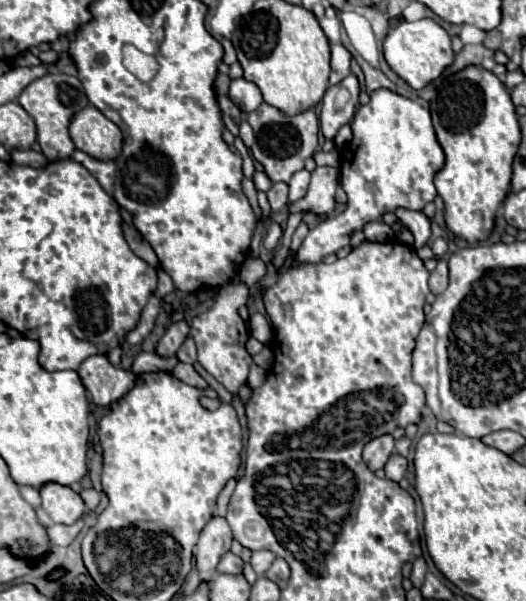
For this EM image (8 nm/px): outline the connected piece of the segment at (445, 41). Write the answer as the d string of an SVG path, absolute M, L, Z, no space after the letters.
M419 19L415 23L409 23L409 21L399 23L385 37L383 51L385 51L385 59L389 67L401 79L405 79L413 89L423 89L425 85L435 81L453 63L453 57L455 57L447 31L441 25L437 25L433 19Z

